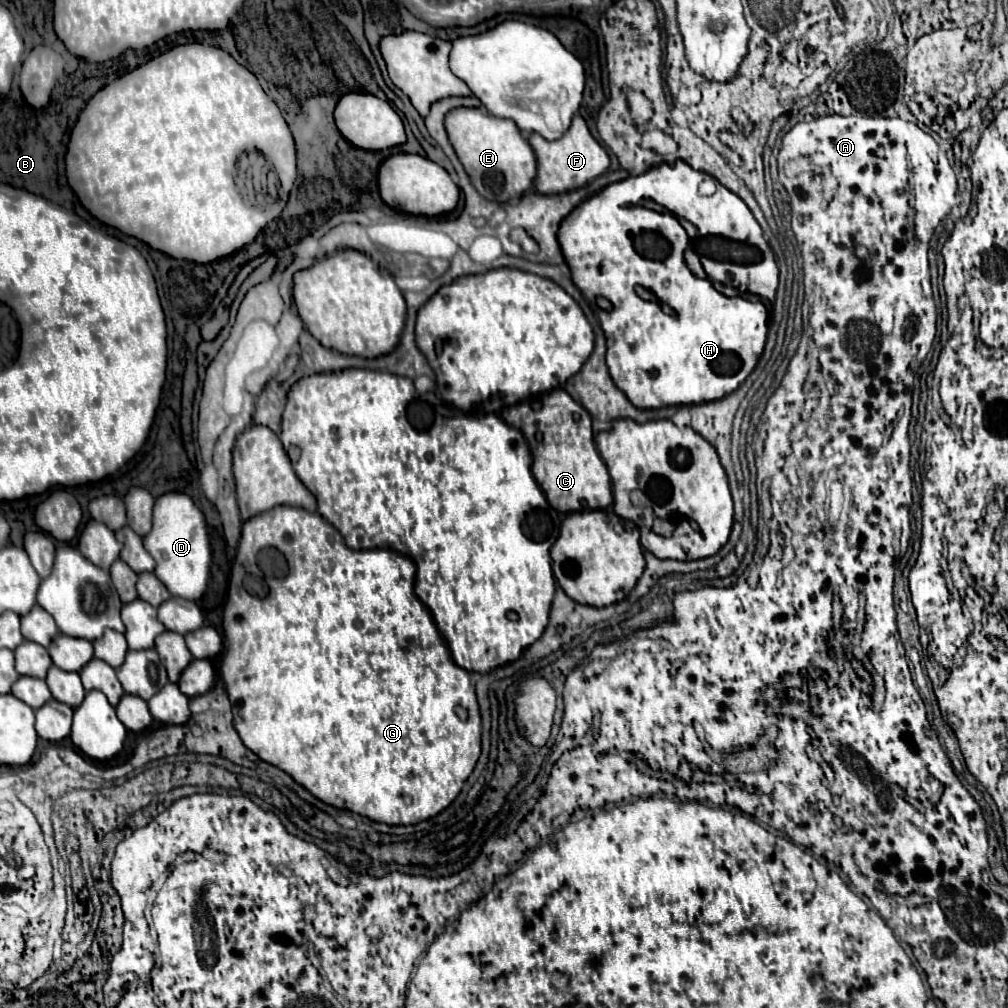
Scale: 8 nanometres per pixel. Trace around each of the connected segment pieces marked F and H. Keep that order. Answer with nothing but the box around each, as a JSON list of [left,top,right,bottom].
[[529,115,609,195],[559,161,779,409]]

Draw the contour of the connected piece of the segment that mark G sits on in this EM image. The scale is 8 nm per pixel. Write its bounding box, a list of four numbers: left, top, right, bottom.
[221,505,481,825]

